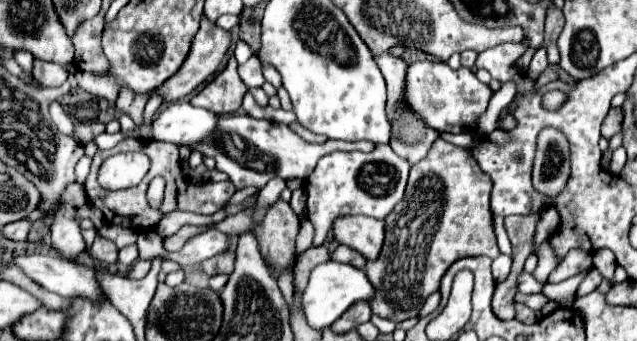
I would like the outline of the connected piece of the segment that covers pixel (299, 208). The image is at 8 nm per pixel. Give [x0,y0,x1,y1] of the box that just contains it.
[289,190,307,218]

